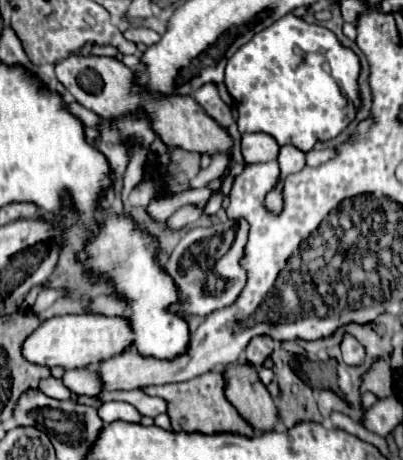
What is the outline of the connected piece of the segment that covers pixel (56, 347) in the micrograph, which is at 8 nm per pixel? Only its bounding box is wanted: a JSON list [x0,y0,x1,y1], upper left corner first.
[21,314,133,370]

